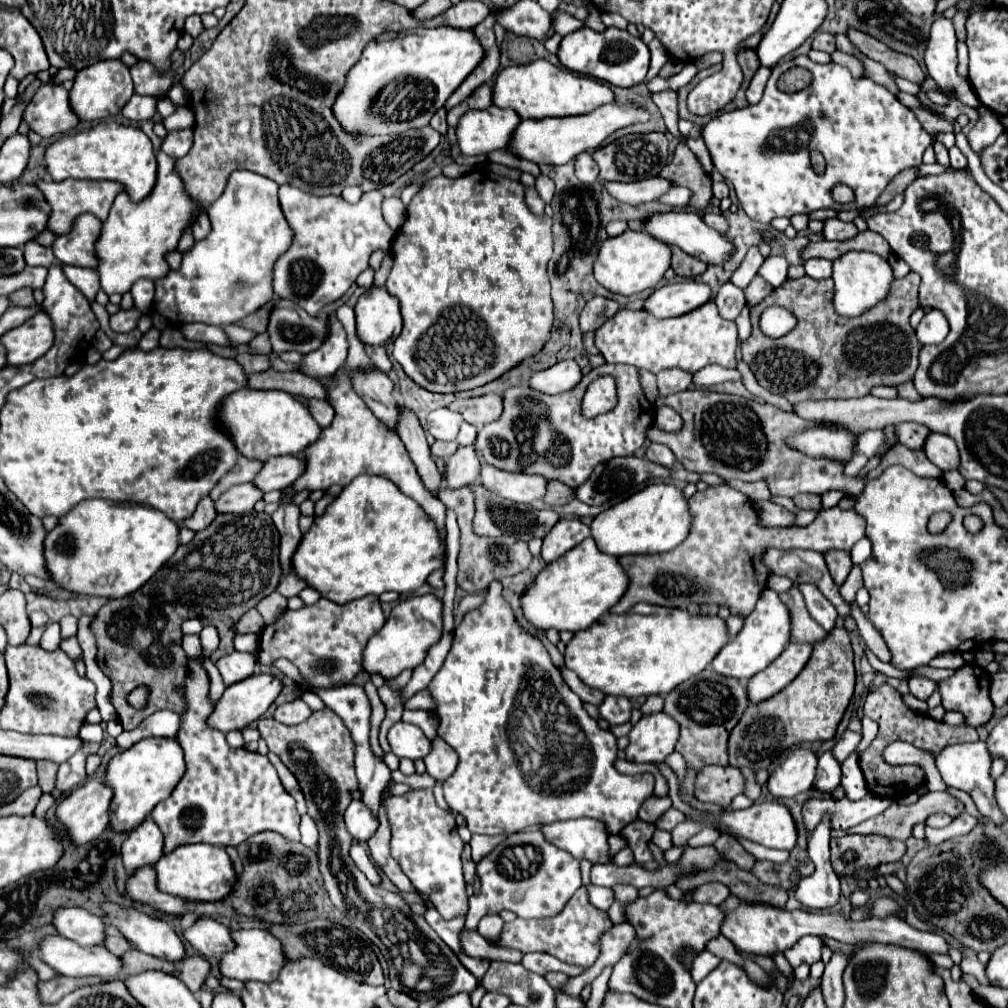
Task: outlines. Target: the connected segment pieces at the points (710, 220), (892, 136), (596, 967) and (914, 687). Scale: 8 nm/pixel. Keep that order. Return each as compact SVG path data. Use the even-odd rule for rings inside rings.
M712 212L712 214L704 214L702 216L702 220L710 226L710 228L714 228L714 230L718 230L720 234L724 234L726 230L728 230L728 222L726 222L726 218L720 214L720 212Z
M796 56L794 60L790 60L790 64L808 68L812 72L812 82L808 88L794 94L780 92L776 88L776 80L782 76L782 72L786 72L786 62L780 62L772 68L764 96L758 104L724 112L712 118L702 128L702 138L712 154L714 168L734 184L738 200L752 220L770 224L770 220L776 216L790 218L794 214L810 214L818 208L870 208L876 204L878 196L900 170L922 164L922 154L928 146L934 144L934 138L922 128L914 112L900 104L900 100L894 94L890 94L884 86L872 82L870 78L852 78L846 66L834 62L816 64L808 56ZM810 150L822 152L826 160L826 172L822 176L816 176L816 172L812 170ZM836 182L844 182L854 190L854 206L840 206L832 200L830 190Z
M622 922L622 924L612 924L606 932L600 934L600 956L598 960L586 968L578 978L574 976L572 982L568 982L568 986L564 986L562 990L572 994L572 996L578 996L582 986L592 982L608 964L614 966L622 954L624 954L624 946L628 946L628 942L634 938L634 928L628 924L628 922Z
M910 678L908 680L908 688L910 692L920 698L920 700L928 700L930 694L936 690L936 682L928 680L928 678Z

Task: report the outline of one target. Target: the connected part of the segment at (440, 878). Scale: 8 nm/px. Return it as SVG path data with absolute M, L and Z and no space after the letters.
M410 790L404 796L390 796L384 800L386 816L390 822L392 830L392 858L398 860L402 872L410 878L414 888L420 894L426 894L434 908L440 912L444 920L452 920L456 916L466 916L468 914L468 894L466 894L466 882L462 876L462 848L464 840L458 834L458 826L454 820L452 812L446 812L436 806L432 790Z

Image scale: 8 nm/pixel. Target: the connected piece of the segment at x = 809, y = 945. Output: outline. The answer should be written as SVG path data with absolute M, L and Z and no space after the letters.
M804 936L800 942L796 942L796 946L792 946L792 950L786 950L784 956L796 968L802 962L814 964L820 958L820 948L822 948L822 942L818 936Z

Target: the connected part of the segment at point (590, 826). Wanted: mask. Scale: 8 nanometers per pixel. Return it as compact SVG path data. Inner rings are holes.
M590 818L564 820L564 822L546 824L540 828L540 832L550 844L570 852L578 860L588 858L592 864L613 861L606 844L608 834L602 822L596 822Z

